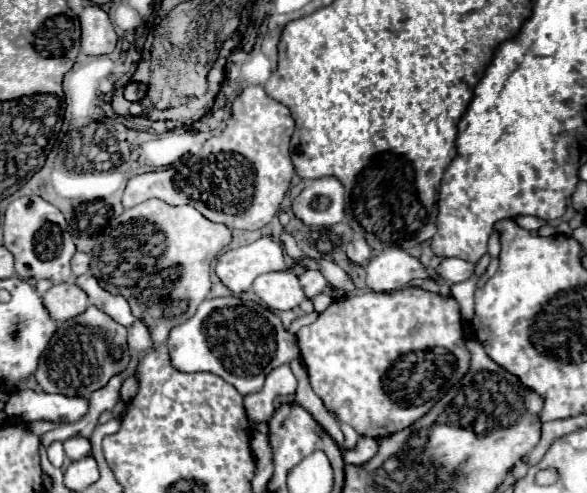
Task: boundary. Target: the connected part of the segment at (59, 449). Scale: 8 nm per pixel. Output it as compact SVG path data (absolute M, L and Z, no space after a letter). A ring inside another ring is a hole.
M61 443L49 445L49 461L51 461L55 467L61 467L61 465L63 465L63 461L65 461L65 451L63 451L63 445L61 445Z

